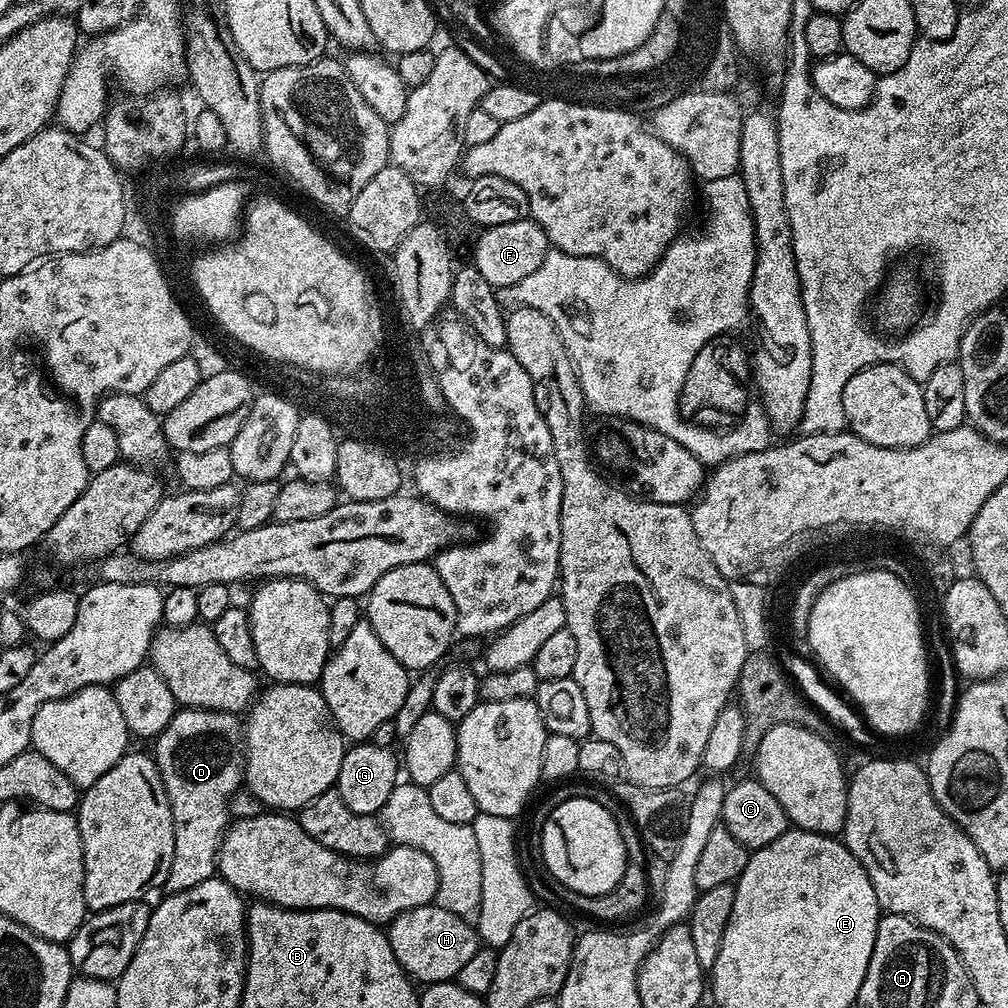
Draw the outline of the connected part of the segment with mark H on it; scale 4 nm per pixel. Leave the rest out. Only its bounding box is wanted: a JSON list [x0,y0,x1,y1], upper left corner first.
[386,902,482,986]

